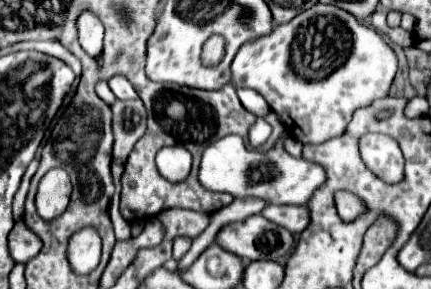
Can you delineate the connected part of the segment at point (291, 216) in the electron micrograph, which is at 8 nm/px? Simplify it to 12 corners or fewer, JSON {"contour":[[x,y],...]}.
{"contour":[[268,205],[262,215],[294,235],[308,227],[304,205]]}

